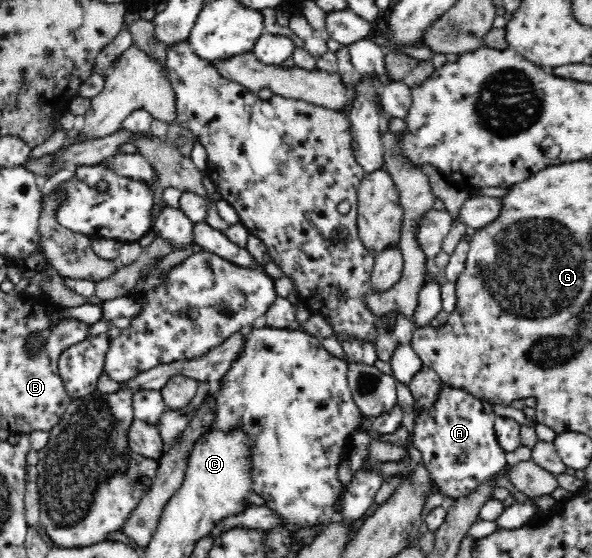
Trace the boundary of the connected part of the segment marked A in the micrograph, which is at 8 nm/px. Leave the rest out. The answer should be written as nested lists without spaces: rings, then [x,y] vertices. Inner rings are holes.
[[[443,385],[441,388],[434,405],[416,416],[412,442],[415,448],[421,451],[421,463],[430,472],[439,492],[452,499],[470,495],[478,489],[482,482],[489,481],[493,476],[507,468],[506,452],[501,448],[494,429],[495,417],[496,414],[491,403],[475,398],[465,390],[447,385]]]

